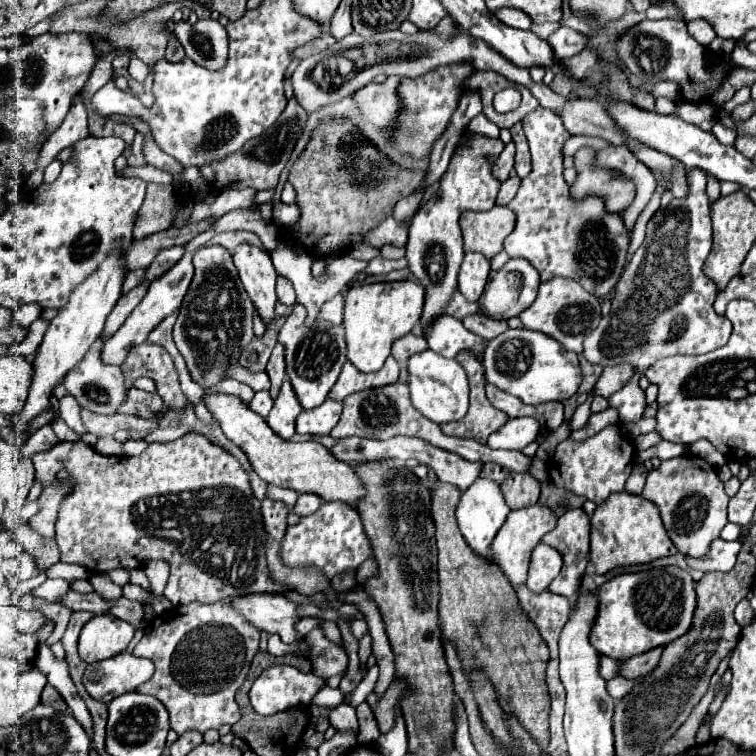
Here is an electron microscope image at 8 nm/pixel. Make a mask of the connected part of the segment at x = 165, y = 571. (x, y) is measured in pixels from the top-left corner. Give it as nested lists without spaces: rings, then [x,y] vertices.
[[[153,561],[145,567],[145,573],[151,581],[151,591],[155,597],[161,597],[163,595],[163,589],[165,589],[165,583],[167,583],[167,577],[169,577],[169,567],[165,561]]]

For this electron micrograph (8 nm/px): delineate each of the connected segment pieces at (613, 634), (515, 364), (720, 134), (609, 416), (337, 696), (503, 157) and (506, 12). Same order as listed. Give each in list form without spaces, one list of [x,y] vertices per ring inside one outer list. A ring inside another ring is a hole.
[[[679,567],[617,575],[597,589],[597,597],[599,615],[591,631],[591,643],[601,655],[615,661],[631,659],[643,651],[665,647],[667,643],[679,639],[689,631],[697,607],[695,581]]]
[[[509,329],[503,335],[487,341],[483,367],[485,379],[489,383],[527,405],[569,399],[577,393],[581,383],[581,367],[577,355],[563,349],[559,341],[531,329]]]
[[[719,121],[715,123],[715,127],[711,129],[711,133],[717,137],[717,141],[719,143],[723,143],[723,145],[733,145],[733,137],[731,137],[731,129],[729,127],[723,127]]]
[[[607,407],[605,411],[591,415],[589,423],[587,423],[583,429],[573,431],[573,433],[571,433],[571,439],[573,439],[573,441],[583,441],[583,439],[587,439],[587,437],[593,437],[597,431],[601,431],[601,429],[605,429],[605,427],[609,427],[609,425],[615,425],[615,423],[619,423],[619,421],[621,421],[621,419],[619,419],[617,409]]]
[[[325,685],[323,691],[319,691],[319,695],[315,695],[315,699],[313,699],[313,705],[321,707],[321,709],[329,709],[329,711],[339,707],[341,703],[343,703],[341,689],[331,689],[329,685]]]
[[[509,143],[509,145],[505,145],[505,149],[497,157],[497,161],[493,163],[493,173],[497,173],[497,177],[501,177],[501,181],[505,181],[509,177],[509,171],[513,169],[513,161],[515,161],[515,143]]]
[[[499,9],[495,11],[495,17],[501,21],[501,23],[507,23],[507,27],[515,27],[515,29],[529,29],[531,27],[531,19],[527,13],[519,11],[519,9]]]

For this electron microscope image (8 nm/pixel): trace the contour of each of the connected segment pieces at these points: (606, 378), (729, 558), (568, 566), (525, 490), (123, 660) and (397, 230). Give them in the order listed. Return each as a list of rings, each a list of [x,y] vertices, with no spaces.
[[[631,365],[605,367],[603,373],[601,373],[601,377],[599,377],[597,383],[595,383],[593,393],[609,399],[615,391],[619,391],[619,389],[629,381],[631,375],[633,375],[633,367],[631,367]]]
[[[715,539],[711,543],[709,553],[703,559],[691,559],[687,557],[687,565],[691,569],[701,569],[701,571],[731,571],[737,555],[741,551],[743,543],[741,541],[723,541],[723,539]]]
[[[569,509],[567,513],[563,513],[563,515],[559,517],[557,527],[543,537],[543,543],[545,543],[545,545],[557,549],[557,551],[563,555],[563,569],[561,569],[561,573],[557,575],[557,579],[551,581],[551,585],[547,587],[547,591],[557,593],[557,595],[563,595],[563,597],[567,597],[567,599],[571,599],[571,597],[577,593],[579,581],[581,581],[581,577],[583,577],[583,573],[585,573],[585,567],[587,567],[587,563],[589,563],[589,557],[587,557],[587,555],[589,555],[589,529],[591,529],[589,515],[587,515],[583,509]]]
[[[513,473],[501,485],[501,491],[511,509],[527,507],[527,505],[537,503],[537,499],[539,499],[539,481],[535,481],[531,475]]]
[[[119,653],[111,659],[89,663],[83,675],[83,685],[89,695],[101,703],[111,703],[115,697],[135,691],[153,675],[149,659],[131,653]]]
[[[389,217],[387,221],[383,221],[379,225],[379,229],[373,229],[371,235],[365,237],[365,243],[373,245],[373,247],[383,247],[387,243],[397,245],[397,247],[405,247],[409,225],[411,225],[411,219],[407,219],[407,223],[395,223],[393,217]]]

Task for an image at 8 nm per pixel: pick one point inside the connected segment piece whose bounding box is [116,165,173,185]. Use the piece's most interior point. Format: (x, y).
(150, 174)

